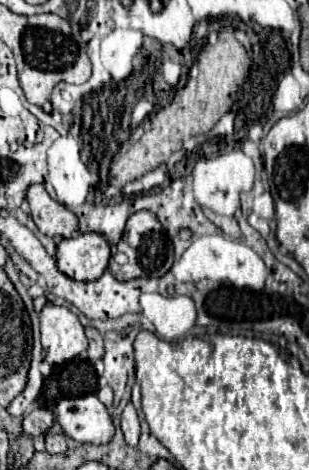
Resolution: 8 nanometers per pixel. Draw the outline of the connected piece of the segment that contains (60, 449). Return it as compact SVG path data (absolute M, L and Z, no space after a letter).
M46 434L46 452L64 454L68 450L64 434Z

